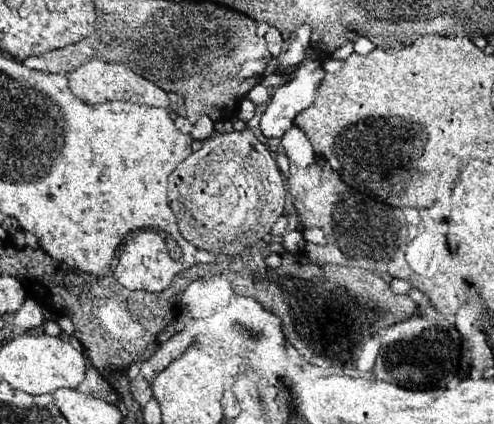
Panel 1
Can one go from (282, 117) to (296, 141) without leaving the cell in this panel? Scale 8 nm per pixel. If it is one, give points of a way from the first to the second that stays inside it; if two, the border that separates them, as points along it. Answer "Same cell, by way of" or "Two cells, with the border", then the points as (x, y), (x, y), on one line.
Two cells, with the border (280, 139), (291, 129), (291, 126), (295, 123)

